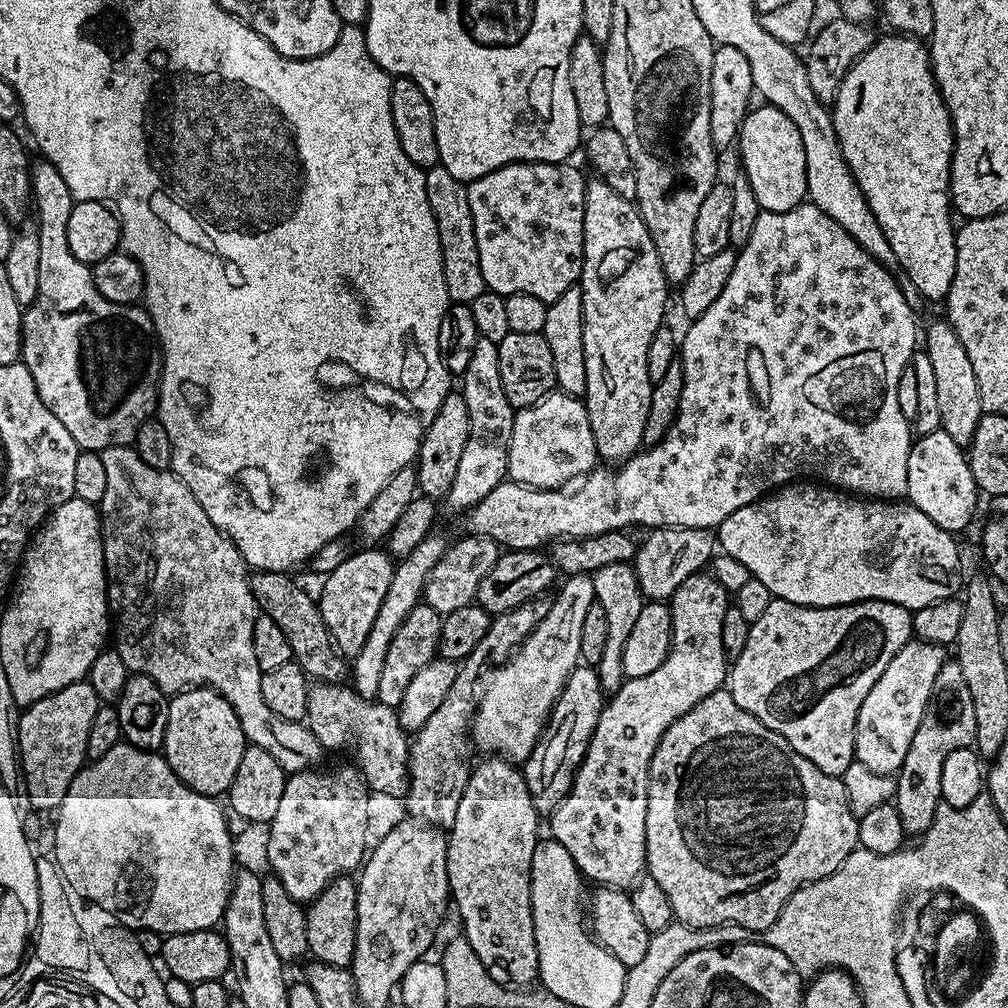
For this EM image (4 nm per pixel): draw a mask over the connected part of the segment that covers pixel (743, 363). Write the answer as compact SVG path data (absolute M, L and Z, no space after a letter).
M801 202L788 212L761 211L758 222L754 222L754 234L750 242L736 252L734 271L730 274L722 294L706 310L706 314L695 317L685 330L678 344L678 352L684 361L684 385L680 413L672 423L670 431L657 444L641 450L624 461L613 471L608 466L597 466L579 481L580 488L553 490L551 488L527 488L524 484L505 482L494 486L482 502L469 508L463 517L469 533L474 536L489 536L496 544L508 550L540 550L549 542L562 539L580 540L610 531L632 530L635 524L645 524L645 529L653 528L711 528L719 529L722 521L730 518L734 510L753 504L761 496L779 489L785 484L811 478L823 482L837 490L855 494L861 498L875 498L889 502L907 497L908 483L906 470L910 462L910 450L914 443L914 432L910 422L898 406L898 382L902 370L909 367L917 351L916 345L917 313L906 304L902 290L895 278L862 248L829 214L824 214L811 202Z

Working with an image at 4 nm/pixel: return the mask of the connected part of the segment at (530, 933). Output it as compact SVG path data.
M484 758L477 768L475 765L471 769L466 790L462 790L462 802L458 802L458 814L454 814L454 822L446 832L448 890L451 903L455 911L456 908L460 911L460 920L464 923L462 935L468 939L474 954L482 958L482 962L489 970L501 968L509 976L507 979L516 986L531 985L540 975L530 902L532 859L538 843L536 819L538 813L530 798L530 790L524 781L523 771L513 761Z

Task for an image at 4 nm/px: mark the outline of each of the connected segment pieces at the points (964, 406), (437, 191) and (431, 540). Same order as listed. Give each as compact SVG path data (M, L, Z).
M940 318L929 326L926 351L930 358L930 366L934 366L938 411L942 414L940 431L950 434L950 438L954 438L954 442L962 446L971 445L976 431L980 428L980 420L986 413L982 406L982 398L978 394L978 377L974 374L974 366L966 354L966 346L958 342L958 334L954 334L947 319Z
M439 166L429 168L426 178L426 198L438 226L438 238L442 250L442 274L446 278L448 299L453 304L471 305L478 294L485 292L482 266L478 262L478 238L474 238L474 218L470 214L468 184L454 178L450 170Z
M430 534L422 542L418 542L418 546L414 546L414 550L410 550L410 554L393 567L390 590L386 590L386 598L382 598L382 607L374 618L374 626L370 626L370 634L366 634L366 643L362 645L362 650L358 650L358 654L350 660L350 684L359 696L375 697L378 681L382 678L382 666L386 666L386 650L390 650L390 642L394 642L398 626L406 622L406 614L410 614L410 610L414 610L416 604L421 603L424 583L448 549L449 541L436 535Z

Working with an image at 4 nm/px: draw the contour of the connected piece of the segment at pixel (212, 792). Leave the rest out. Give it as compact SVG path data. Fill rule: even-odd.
M185 688L168 701L166 734L162 754L168 760L170 770L190 790L203 796L220 798L234 782L246 741L242 734L242 722L234 714L234 706L212 688Z

